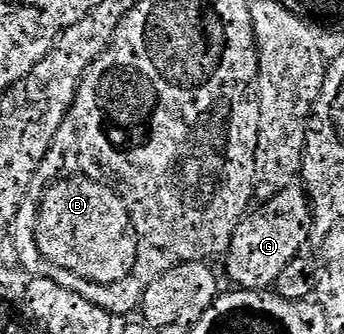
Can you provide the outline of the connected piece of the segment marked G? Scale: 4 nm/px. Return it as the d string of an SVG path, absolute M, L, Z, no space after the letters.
M302 185L287 186L277 196L256 205L233 232L225 261L227 278L232 287L240 290L270 291L281 272L304 253L307 241L313 238L311 201Z

